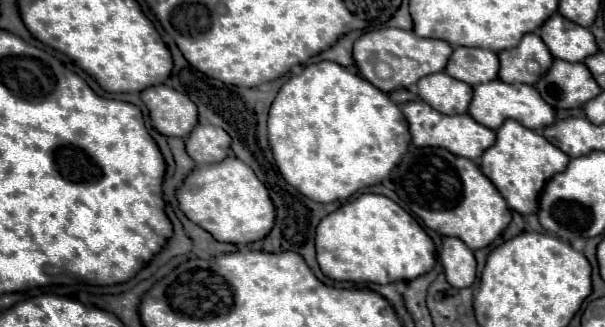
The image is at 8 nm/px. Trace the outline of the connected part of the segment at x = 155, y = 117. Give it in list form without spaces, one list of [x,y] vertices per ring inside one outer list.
[[[152,86],[142,92],[142,102],[150,110],[152,126],[164,136],[186,138],[198,122],[196,104],[182,92],[168,86]]]

